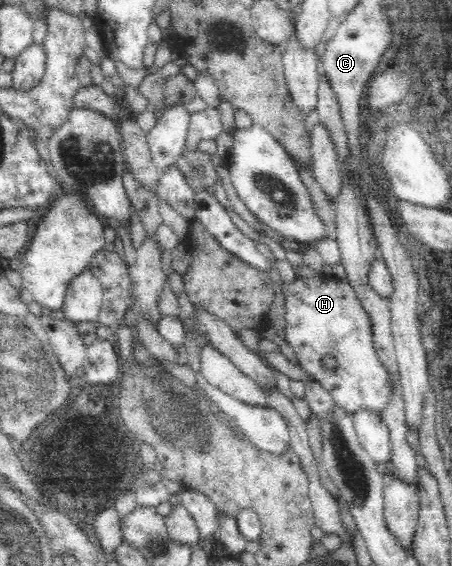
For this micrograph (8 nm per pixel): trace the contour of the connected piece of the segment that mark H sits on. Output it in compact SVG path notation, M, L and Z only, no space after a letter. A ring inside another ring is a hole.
M319 273L312 277L295 276L288 285L280 285L282 299L284 299L284 337L294 351L302 370L309 373L312 379L324 387L340 407L350 413L366 408L379 413L383 410L388 395L390 395L389 381L386 370L379 362L372 337L372 326L368 313L356 299L356 294L344 279L326 277ZM326 359L333 359L334 369L326 370Z

